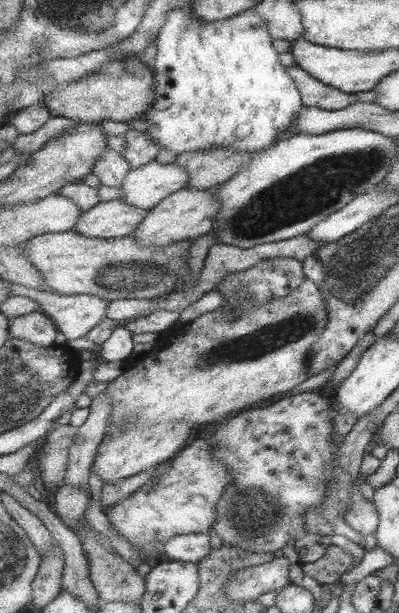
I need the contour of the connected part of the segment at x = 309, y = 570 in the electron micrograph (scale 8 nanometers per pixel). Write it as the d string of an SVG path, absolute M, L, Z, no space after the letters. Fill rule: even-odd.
M332 545L328 554L316 563L304 564L304 573L320 585L338 584L354 567L360 565L353 554L347 553L342 547Z

